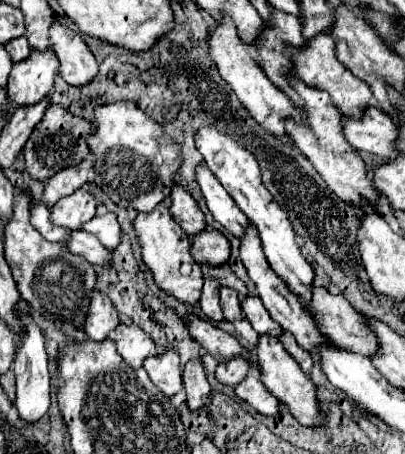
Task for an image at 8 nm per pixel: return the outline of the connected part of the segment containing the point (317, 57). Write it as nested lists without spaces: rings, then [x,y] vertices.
[[[319,34],[315,38],[311,38],[307,42],[307,48],[301,48],[301,50],[295,50],[291,48],[291,56],[293,56],[293,64],[295,64],[295,72],[297,76],[311,88],[317,88],[317,90],[325,90],[333,96],[333,102],[343,110],[343,114],[347,118],[353,118],[353,120],[359,120],[363,116],[363,110],[369,106],[371,102],[371,88],[355,78],[339,60],[337,60],[337,50],[335,50],[335,40],[331,34]]]

